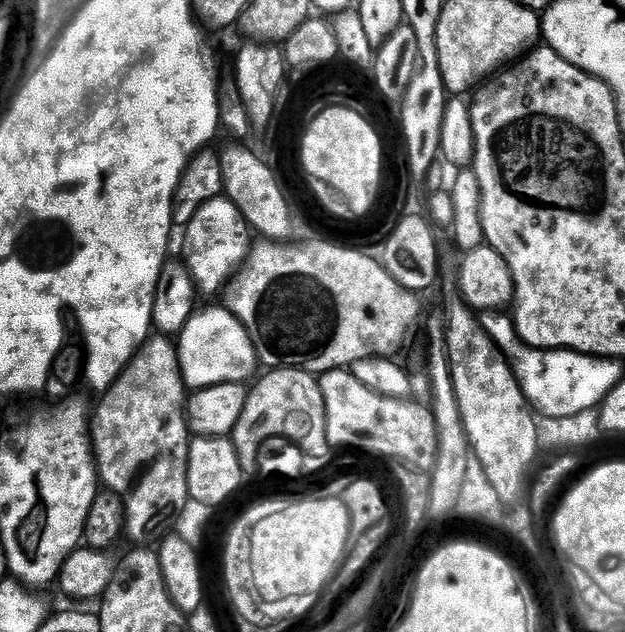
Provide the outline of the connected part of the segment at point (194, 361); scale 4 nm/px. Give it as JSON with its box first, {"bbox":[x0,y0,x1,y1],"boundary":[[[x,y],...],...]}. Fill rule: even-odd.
{"bbox":[180,307,260,390],"boundary":[[[229,307],[206,308],[195,313],[180,333],[180,359],[182,375],[198,390],[217,384],[241,384],[260,368],[255,337]]]}

